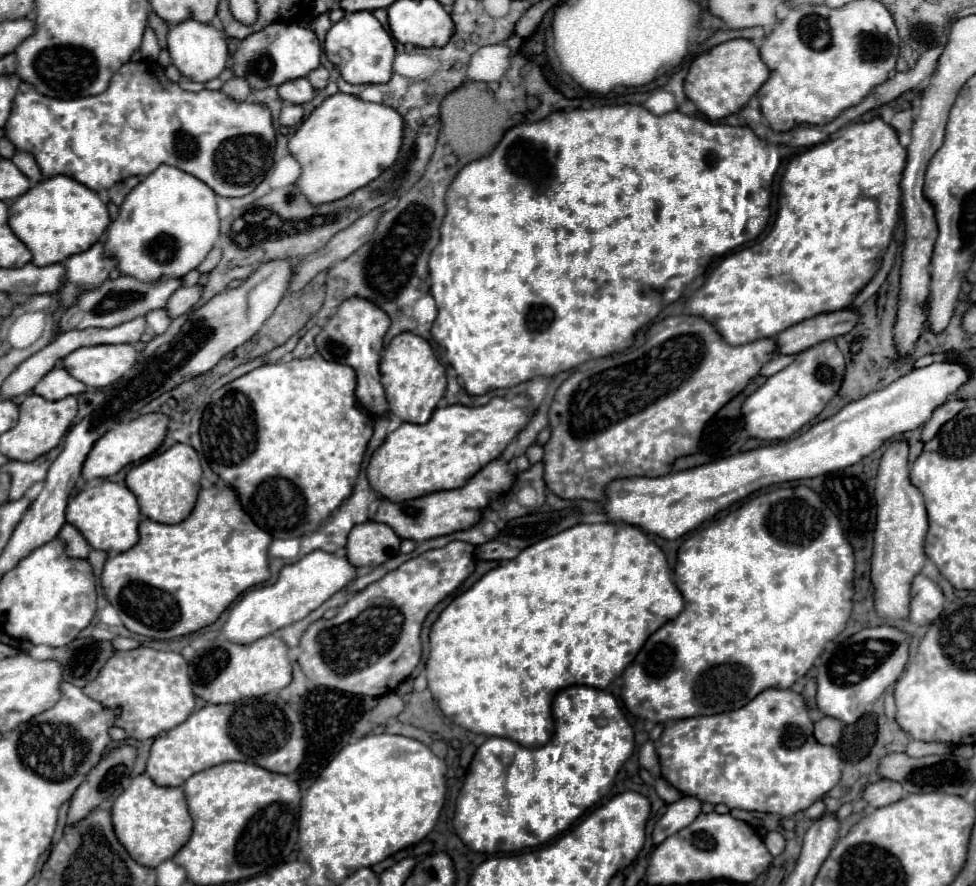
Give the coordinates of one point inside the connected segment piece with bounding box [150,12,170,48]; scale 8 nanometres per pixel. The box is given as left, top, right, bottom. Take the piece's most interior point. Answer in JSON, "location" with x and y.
{"location":[158,25]}

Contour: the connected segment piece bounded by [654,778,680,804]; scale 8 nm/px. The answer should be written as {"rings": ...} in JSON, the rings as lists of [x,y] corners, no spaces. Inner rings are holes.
{"rings":[[[656,778],[656,784],[654,784],[654,788],[656,788],[656,794],[664,800],[664,802],[676,802],[678,798],[680,798],[680,794],[678,794],[678,790],[674,790],[664,778]]]}

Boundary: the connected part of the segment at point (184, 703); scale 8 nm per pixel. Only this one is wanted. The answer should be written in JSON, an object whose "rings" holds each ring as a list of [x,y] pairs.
{"rings":[[[146,646],[114,654],[106,670],[84,688],[84,694],[104,706],[120,706],[122,712],[116,726],[124,728],[134,740],[156,738],[160,732],[182,724],[194,710],[194,692],[190,688],[188,664],[182,654],[160,652]]]}

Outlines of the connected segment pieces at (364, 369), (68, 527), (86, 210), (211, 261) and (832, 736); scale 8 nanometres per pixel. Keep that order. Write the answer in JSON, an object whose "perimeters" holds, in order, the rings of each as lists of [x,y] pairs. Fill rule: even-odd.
{"perimeters":[[[[348,298],[340,304],[338,312],[328,320],[328,324],[316,336],[316,348],[324,360],[348,364],[354,368],[356,400],[360,408],[372,416],[384,416],[388,412],[388,402],[384,398],[384,390],[380,384],[380,370],[378,370],[382,340],[388,328],[390,328],[390,318],[386,318],[386,314],[378,310],[378,306],[366,302],[364,298]]],[[[64,524],[58,532],[58,538],[66,544],[66,552],[72,556],[72,558],[88,558],[88,552],[90,552],[90,546],[86,542],[86,538],[72,526],[72,524]]],[[[52,176],[38,182],[12,202],[8,222],[14,234],[30,248],[34,256],[32,264],[48,266],[64,262],[66,258],[94,246],[100,236],[104,236],[106,226],[110,224],[110,216],[106,204],[94,190],[68,176]]],[[[212,248],[212,250],[208,252],[208,256],[206,256],[206,260],[198,266],[198,270],[200,270],[200,272],[210,272],[210,270],[214,270],[216,264],[218,264],[218,260],[220,260],[220,256],[222,256],[222,250],[220,250],[220,248]]],[[[824,716],[820,722],[814,724],[814,736],[820,744],[838,744],[842,736],[842,728],[844,728],[842,722],[838,722],[836,718]]]]}

